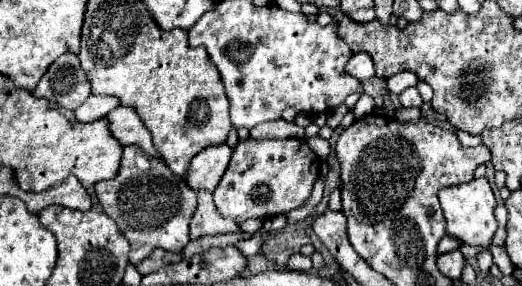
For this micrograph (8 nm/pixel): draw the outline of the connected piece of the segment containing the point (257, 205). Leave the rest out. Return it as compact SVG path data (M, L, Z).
M240 140L232 150L224 178L214 190L214 202L218 212L234 222L244 222L248 218L266 220L280 212L300 208L308 200L318 174L320 158L308 148L306 140Z

